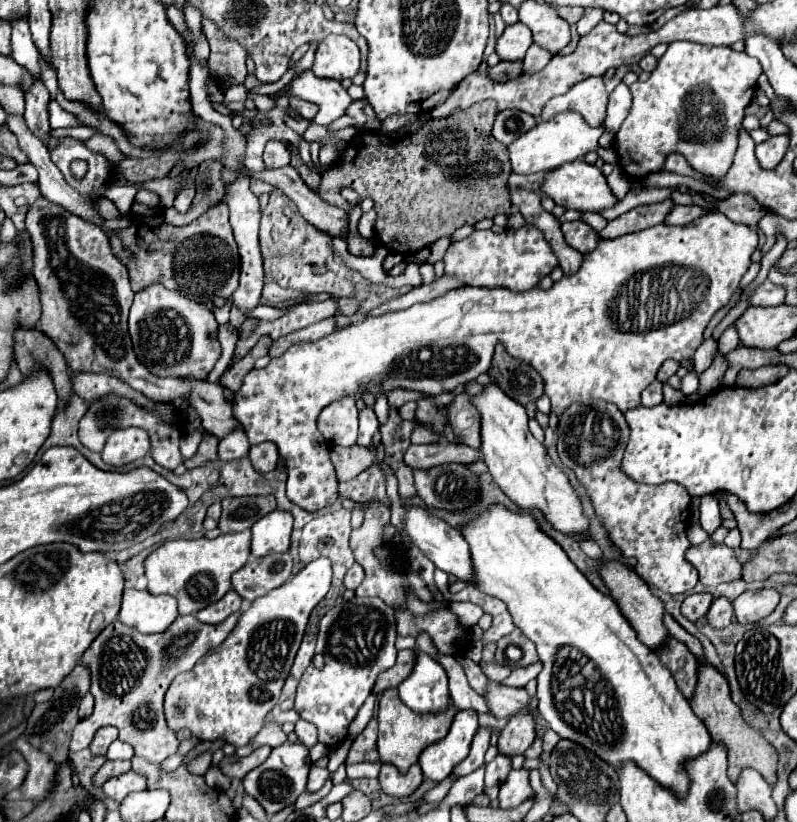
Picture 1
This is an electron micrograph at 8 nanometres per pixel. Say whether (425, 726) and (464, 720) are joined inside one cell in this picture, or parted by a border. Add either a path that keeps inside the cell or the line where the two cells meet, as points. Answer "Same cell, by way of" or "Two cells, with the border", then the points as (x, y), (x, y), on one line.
Two cells, with the border (418, 764), (421, 753), (429, 745), (443, 740), (443, 737), (449, 734), (449, 729), (458, 710)

